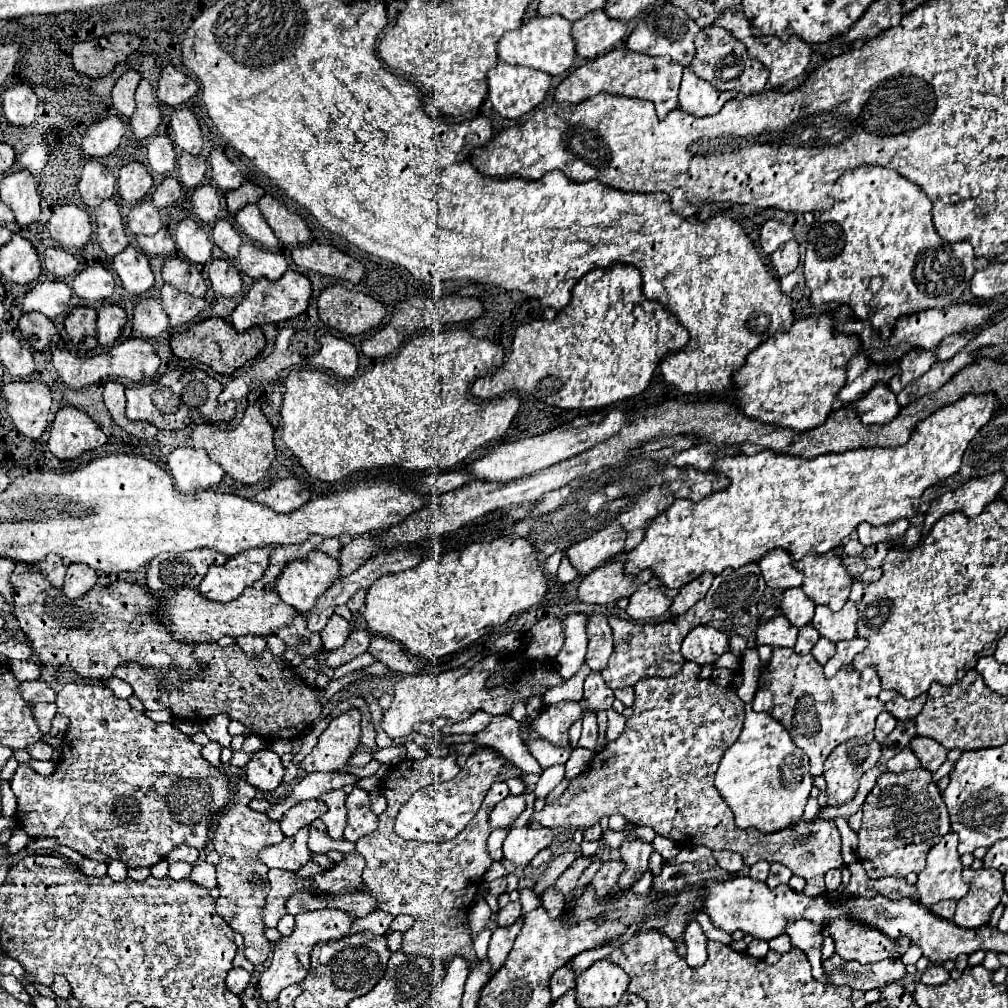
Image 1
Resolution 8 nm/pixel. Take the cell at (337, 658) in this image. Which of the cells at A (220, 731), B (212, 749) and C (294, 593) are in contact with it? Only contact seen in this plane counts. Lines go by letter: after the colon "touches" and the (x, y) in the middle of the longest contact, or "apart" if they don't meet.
A: apart
B: apart
C: apart

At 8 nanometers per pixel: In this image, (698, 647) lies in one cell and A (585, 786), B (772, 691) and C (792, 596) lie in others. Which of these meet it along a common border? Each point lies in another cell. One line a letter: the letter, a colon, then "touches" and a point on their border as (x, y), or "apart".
A: touches (694, 662)
B: apart
C: apart

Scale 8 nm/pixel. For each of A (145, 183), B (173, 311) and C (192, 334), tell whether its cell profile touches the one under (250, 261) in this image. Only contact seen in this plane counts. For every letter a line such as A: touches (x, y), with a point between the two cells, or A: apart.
A: apart
B: apart
C: apart

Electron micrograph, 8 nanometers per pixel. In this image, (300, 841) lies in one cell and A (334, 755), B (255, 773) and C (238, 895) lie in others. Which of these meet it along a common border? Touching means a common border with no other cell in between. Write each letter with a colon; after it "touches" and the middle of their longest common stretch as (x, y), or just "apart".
A: apart
B: apart
C: touches (263, 848)

